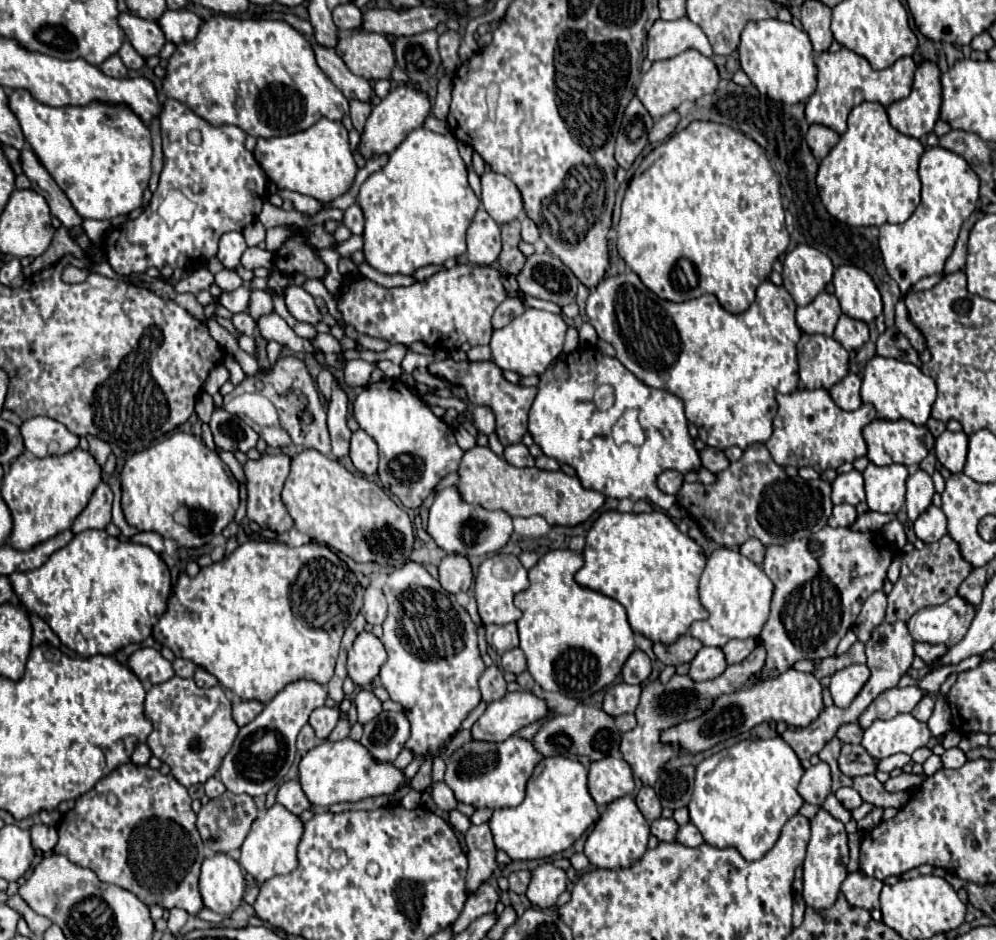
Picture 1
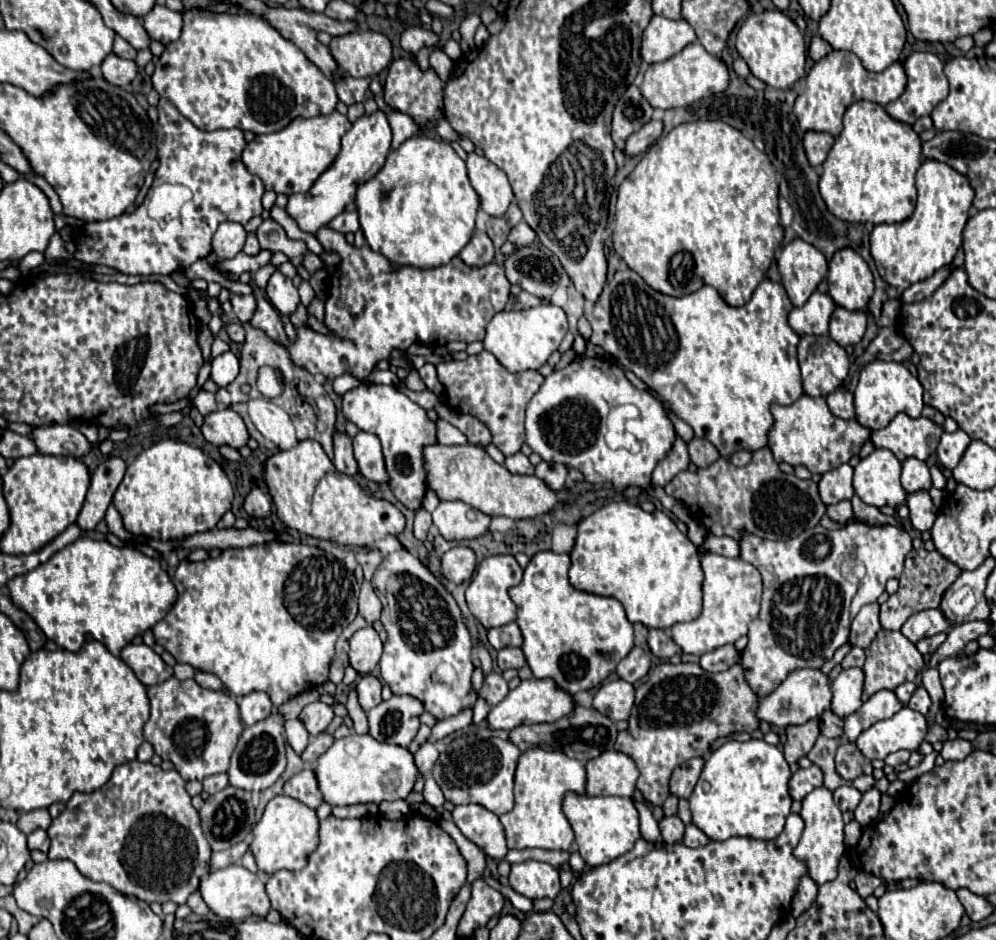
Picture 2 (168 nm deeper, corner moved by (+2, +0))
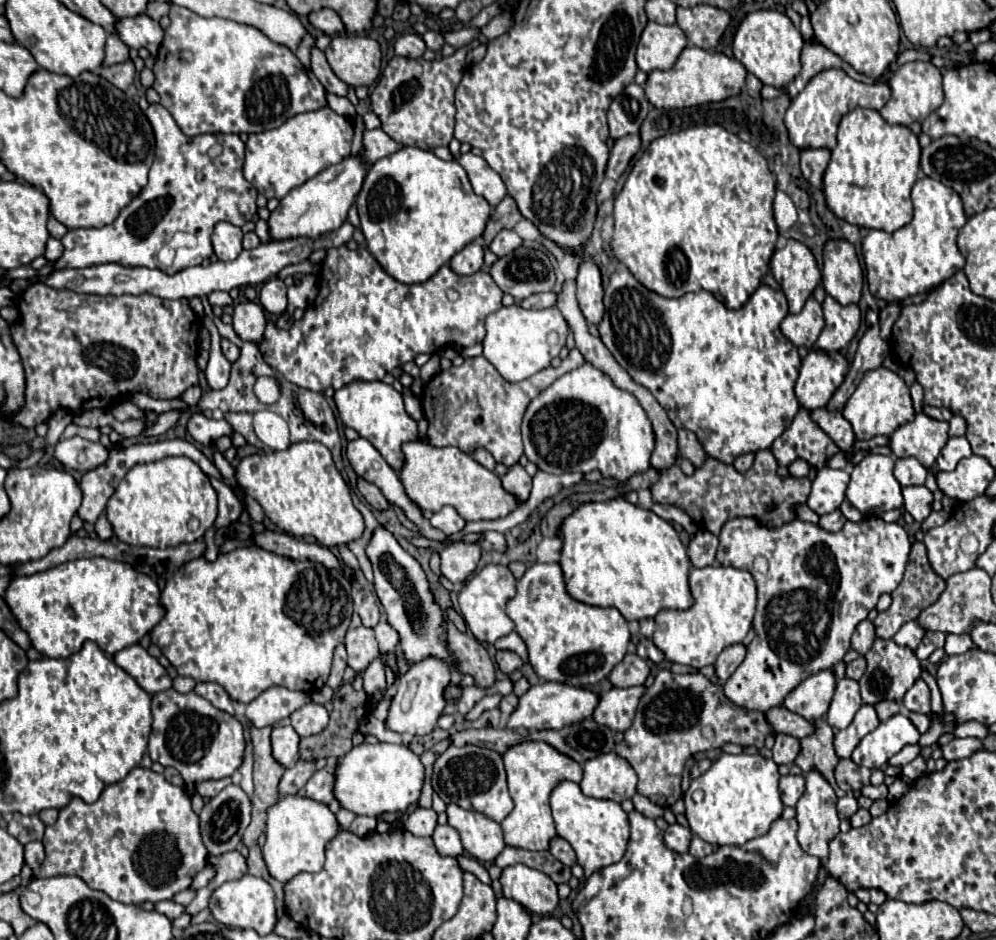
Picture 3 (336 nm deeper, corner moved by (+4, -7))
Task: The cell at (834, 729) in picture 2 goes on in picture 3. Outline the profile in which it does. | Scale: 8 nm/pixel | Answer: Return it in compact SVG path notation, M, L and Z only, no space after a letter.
M771 708L767 712L767 720L771 722L771 726L775 728L775 732L785 732L785 734L791 734L795 738L805 738L805 736L811 736L815 732L815 724L805 720L803 716L799 714L793 714L785 708Z

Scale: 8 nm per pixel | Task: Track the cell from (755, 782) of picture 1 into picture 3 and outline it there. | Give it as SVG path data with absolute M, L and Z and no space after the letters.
M745 752L721 754L685 792L685 816L691 832L713 846L743 846L747 840L767 834L771 824L783 812L779 778L777 764L771 758Z

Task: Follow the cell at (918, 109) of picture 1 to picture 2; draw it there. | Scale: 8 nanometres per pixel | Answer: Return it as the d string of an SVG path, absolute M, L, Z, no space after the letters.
M911 53L903 67L905 67L905 75L907 75L905 91L903 91L903 95L899 99L885 105L885 111L897 121L913 125L919 117L929 115L933 111L933 107L947 97L949 83L947 83L947 77L943 73L941 59L937 55L933 55L933 53Z

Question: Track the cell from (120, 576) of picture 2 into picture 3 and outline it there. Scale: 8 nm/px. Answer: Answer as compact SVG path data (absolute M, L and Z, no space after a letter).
M81 558L63 562L45 572L13 578L5 592L5 602L41 654L67 658L77 654L83 642L91 640L113 656L137 644L163 620L165 610L159 602L159 594L161 590L151 576L125 562Z

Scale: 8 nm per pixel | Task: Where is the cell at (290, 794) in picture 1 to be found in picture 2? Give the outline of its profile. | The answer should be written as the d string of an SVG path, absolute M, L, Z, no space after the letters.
M303 769L297 775L293 775L283 789L285 795L293 799L301 799L305 805L317 809L323 803L323 795L317 785L317 775L313 769Z

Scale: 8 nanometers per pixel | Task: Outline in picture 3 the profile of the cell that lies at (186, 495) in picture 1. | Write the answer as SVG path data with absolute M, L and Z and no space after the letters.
M175 456L155 462L135 464L127 476L127 484L119 482L115 494L107 502L107 518L115 536L131 546L177 546L195 542L215 524L217 492L209 476L191 462L191 458Z

